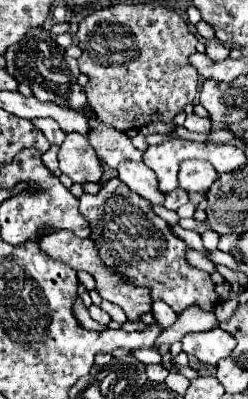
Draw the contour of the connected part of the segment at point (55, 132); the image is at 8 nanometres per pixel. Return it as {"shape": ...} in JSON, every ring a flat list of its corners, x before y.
{"shape":[[34,119,32,123,34,123,34,127,38,127,38,129,44,133,44,137,46,137,52,145,62,145,64,133,62,133,62,129,58,127,58,123,54,123,52,119]]}

